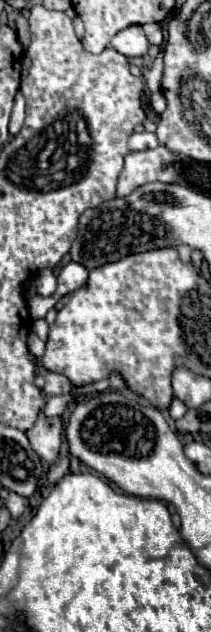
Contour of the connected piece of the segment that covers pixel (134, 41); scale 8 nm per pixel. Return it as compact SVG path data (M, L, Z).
M130 25L128 29L122 29L112 37L112 47L122 53L124 57L142 57L148 53L148 39L144 37L144 31L140 25Z

